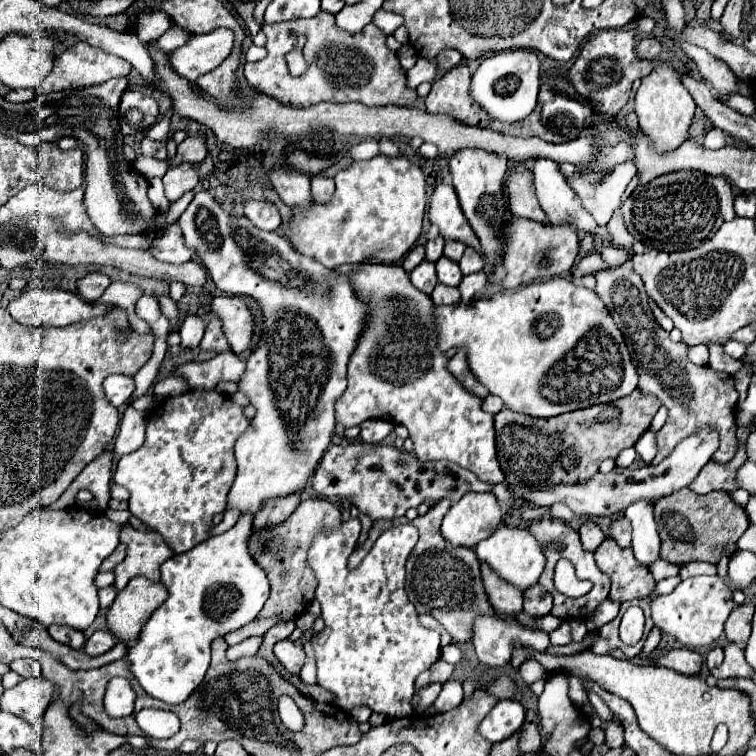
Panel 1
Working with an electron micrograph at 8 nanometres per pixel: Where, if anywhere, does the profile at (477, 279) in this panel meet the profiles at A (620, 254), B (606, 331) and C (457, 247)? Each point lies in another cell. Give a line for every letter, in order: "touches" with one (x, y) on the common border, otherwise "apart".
A: apart
B: touches (471, 301)
C: apart

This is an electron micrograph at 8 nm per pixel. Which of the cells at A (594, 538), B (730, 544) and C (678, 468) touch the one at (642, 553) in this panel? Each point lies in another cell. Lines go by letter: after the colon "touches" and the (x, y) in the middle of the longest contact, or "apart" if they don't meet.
A: apart
B: touches (657, 528)
C: touches (637, 500)

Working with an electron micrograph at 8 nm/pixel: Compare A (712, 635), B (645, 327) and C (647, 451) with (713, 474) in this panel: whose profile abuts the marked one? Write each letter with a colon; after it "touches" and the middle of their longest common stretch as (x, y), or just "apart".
A: apart
B: touches (735, 450)
C: apart

